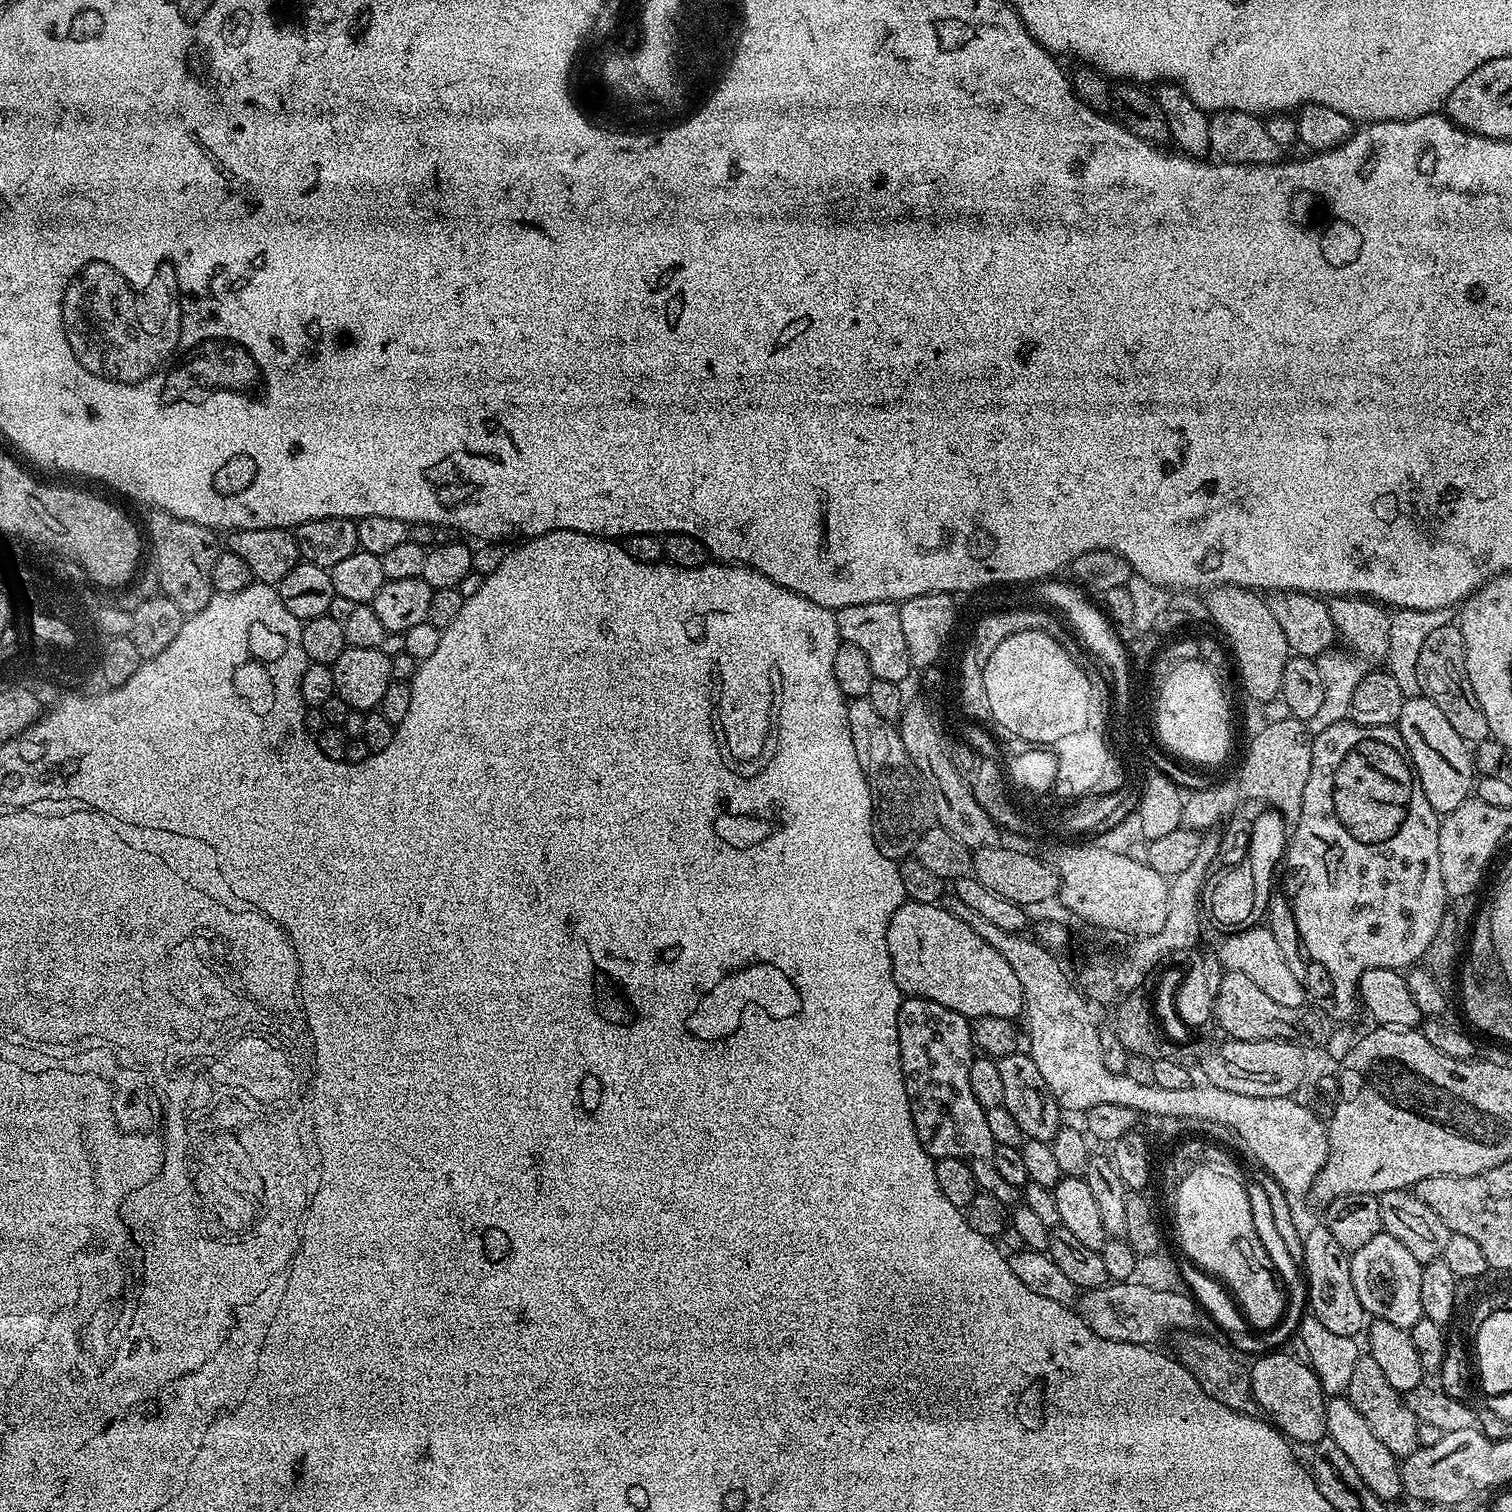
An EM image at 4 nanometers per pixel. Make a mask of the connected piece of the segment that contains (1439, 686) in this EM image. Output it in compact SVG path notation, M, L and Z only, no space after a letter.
M1448 623L1431 631L1419 651L1417 662L1417 680L1420 695L1425 696L1442 715L1449 720L1454 731L1469 745L1475 746L1481 740L1489 739L1486 714L1482 714L1482 706L1478 706L1478 698L1474 694L1474 686L1470 686L1470 678L1466 674L1466 650L1462 642L1462 634L1455 623Z

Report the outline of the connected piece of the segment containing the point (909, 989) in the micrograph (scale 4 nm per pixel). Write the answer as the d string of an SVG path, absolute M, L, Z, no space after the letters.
M908 900L900 905L888 923L886 942L890 950L890 966L892 967L892 981L900 987L905 997L917 996L930 1002L938 1002L938 1006L946 1006L958 1014L969 1018L993 1016L1003 1020L1019 1017L1024 1011L1024 991L1022 982L1014 974L1010 962L994 950L962 918L947 912L940 904L923 904Z

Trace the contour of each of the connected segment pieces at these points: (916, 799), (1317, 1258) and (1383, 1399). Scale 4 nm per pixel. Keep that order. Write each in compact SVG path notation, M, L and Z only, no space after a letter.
M856 698L848 704L848 725L854 754L858 754L870 790L874 842L886 858L899 862L911 857L921 832L929 827L930 804L924 801L924 792L916 781L918 772L903 745L900 729L893 721L882 718L867 698Z
M1316 1222L1302 1236L1302 1271L1308 1282L1308 1308L1331 1333L1359 1337L1366 1328L1366 1313L1358 1294L1354 1291L1354 1278L1350 1278L1350 1256L1338 1246L1334 1234L1322 1222Z
M1360 1354L1354 1365L1354 1372L1350 1377L1350 1382L1346 1389L1346 1395L1352 1405L1370 1422L1370 1430L1378 1439L1390 1449L1390 1454L1397 1458L1403 1458L1414 1454L1414 1450L1420 1447L1418 1442L1418 1426L1421 1424L1414 1410L1410 1410L1407 1399L1390 1382L1386 1382L1386 1374L1382 1374L1382 1369L1374 1358L1367 1354Z

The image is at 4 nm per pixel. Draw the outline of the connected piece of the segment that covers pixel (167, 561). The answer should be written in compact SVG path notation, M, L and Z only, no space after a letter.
M152 510L147 513L147 543L156 541L158 563L161 565L161 580L168 589L168 597L184 612L185 617L193 616L212 601L214 589L212 575L214 562L222 551L222 544L216 541L217 533L198 522L178 518L169 512Z

